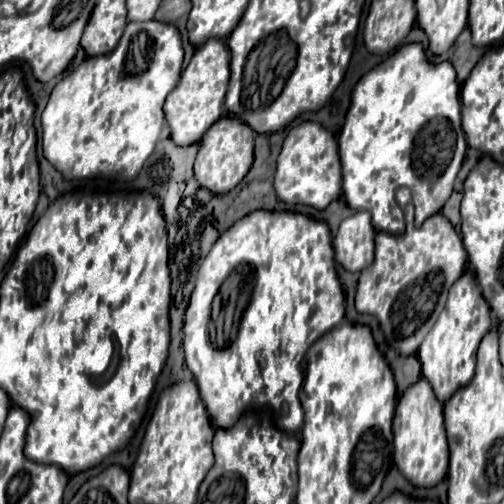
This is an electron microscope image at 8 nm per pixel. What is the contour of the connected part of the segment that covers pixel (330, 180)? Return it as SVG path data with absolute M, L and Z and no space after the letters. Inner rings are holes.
M303 122L295 126L283 142L277 158L275 192L279 200L295 206L305 204L317 210L325 210L333 200L341 196L341 162L337 138L317 122Z

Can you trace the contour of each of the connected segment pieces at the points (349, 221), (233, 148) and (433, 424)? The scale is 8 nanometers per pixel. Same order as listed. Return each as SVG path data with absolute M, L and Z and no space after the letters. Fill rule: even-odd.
M357 212L345 218L333 238L335 262L349 272L361 272L373 262L375 228L369 212Z
M229 116L217 120L217 124L213 124L209 132L205 132L195 160L195 178L201 184L201 188L211 190L213 194L231 192L245 178L253 164L253 140L253 130L241 120Z
M421 378L417 384L409 386L397 402L395 418L393 418L393 460L399 472L419 488L433 488L445 476L449 468L449 448L443 426L443 404L435 398L431 384Z

